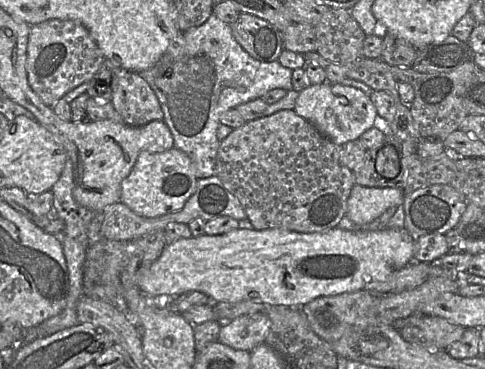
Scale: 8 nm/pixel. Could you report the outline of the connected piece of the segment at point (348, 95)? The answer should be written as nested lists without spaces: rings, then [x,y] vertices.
[[[328,81],[310,85],[299,92],[293,110],[339,146],[360,138],[363,133],[373,127],[375,118],[378,116],[374,104],[364,92],[352,86]]]

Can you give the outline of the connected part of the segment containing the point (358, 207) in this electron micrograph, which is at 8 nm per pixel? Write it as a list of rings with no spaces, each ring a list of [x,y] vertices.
[[[355,184],[347,200],[346,215],[358,225],[368,224],[390,207],[402,205],[404,197],[403,190],[399,188]]]

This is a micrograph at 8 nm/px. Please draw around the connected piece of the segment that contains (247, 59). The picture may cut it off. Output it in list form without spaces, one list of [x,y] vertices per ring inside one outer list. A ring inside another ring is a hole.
[[[212,13],[202,25],[176,35],[162,58],[152,68],[139,74],[159,100],[163,121],[171,131],[174,147],[189,156],[195,176],[203,179],[216,175],[216,156],[221,142],[217,137],[217,129],[221,115],[241,104],[262,98],[270,90],[292,90],[292,71],[277,60],[263,62],[250,56],[234,39],[230,25]]]

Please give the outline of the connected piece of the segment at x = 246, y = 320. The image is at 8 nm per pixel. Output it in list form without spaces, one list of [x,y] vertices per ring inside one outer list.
[[[264,312],[239,316],[221,324],[218,342],[235,350],[251,352],[264,344],[271,321]]]

